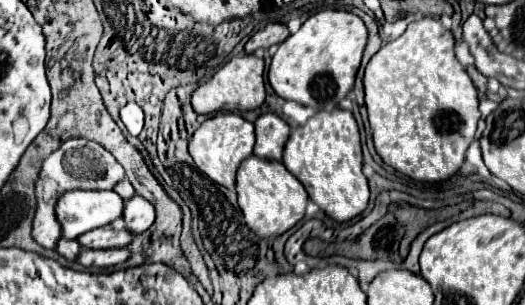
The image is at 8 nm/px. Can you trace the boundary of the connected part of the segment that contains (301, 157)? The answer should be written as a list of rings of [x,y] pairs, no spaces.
[[[334,109],[334,111],[318,111],[314,117],[306,121],[306,125],[296,127],[284,147],[284,167],[304,185],[310,199],[334,221],[344,223],[358,217],[368,205],[368,181],[362,173],[362,149],[360,149],[360,133],[356,119],[350,111]]]

